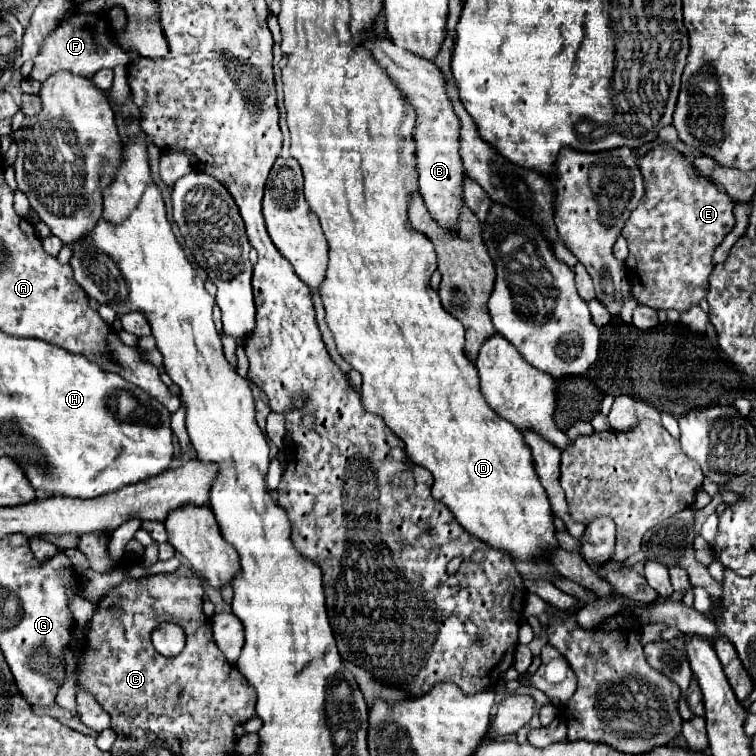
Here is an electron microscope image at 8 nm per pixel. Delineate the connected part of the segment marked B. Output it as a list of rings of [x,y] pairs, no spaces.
[[[369,34],[361,46],[371,50],[377,64],[387,72],[393,84],[409,100],[409,104],[413,104],[417,112],[413,142],[417,144],[415,160],[417,160],[417,174],[419,174],[419,192],[431,216],[441,226],[455,228],[459,206],[463,202],[461,180],[465,172],[463,172],[463,162],[459,158],[459,120],[453,112],[449,96],[445,96],[445,78],[441,70],[431,60],[423,60],[403,48],[397,48],[387,36]]]

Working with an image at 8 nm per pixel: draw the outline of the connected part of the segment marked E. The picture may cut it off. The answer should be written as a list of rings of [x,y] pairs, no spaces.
[[[655,146],[651,152],[641,156],[637,164],[645,178],[645,196],[641,198],[639,206],[631,212],[621,232],[621,236],[629,244],[629,260],[625,268],[629,280],[633,282],[631,294],[639,304],[651,306],[655,310],[675,308],[683,312],[691,304],[699,304],[709,292],[713,250],[735,226],[733,200],[725,192],[717,190],[717,186],[709,178],[697,174],[689,160],[671,146]]]

